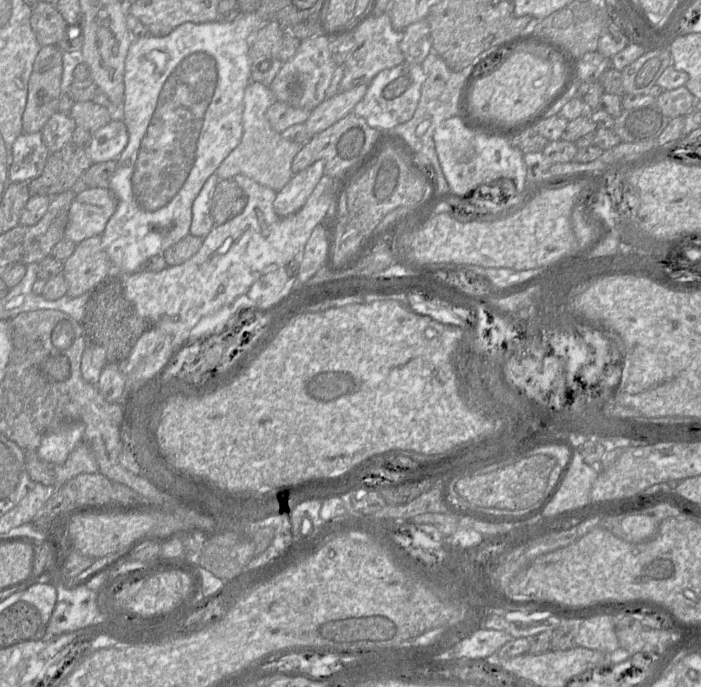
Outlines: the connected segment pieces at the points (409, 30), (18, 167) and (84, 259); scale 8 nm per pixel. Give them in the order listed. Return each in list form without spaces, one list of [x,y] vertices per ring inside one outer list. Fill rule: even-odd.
[[[420,20],[410,24],[404,30],[404,38],[400,42],[405,61],[422,64],[432,51],[432,37],[427,20]]]
[[[22,132],[12,146],[9,182],[29,182],[44,170],[50,151],[41,132]]]
[[[101,236],[87,238],[76,245],[73,254],[64,261],[63,276],[68,286],[68,295],[78,297],[91,292],[113,271],[112,262],[102,246]]]

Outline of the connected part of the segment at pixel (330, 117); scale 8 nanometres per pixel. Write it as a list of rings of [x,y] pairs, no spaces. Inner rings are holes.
[[[362,84],[350,90],[339,91],[327,97],[314,108],[306,121],[308,132],[314,136],[353,112],[354,107],[365,96],[369,85]]]

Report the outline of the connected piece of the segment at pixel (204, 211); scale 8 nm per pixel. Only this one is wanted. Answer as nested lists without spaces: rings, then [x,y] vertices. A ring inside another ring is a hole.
[[[212,174],[203,185],[192,205],[190,234],[205,238],[215,226],[210,213],[210,194],[220,178]]]

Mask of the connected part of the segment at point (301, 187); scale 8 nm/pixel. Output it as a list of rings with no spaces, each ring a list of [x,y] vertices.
[[[318,160],[293,175],[291,180],[277,192],[273,206],[279,216],[289,216],[299,211],[324,175],[325,160]]]

